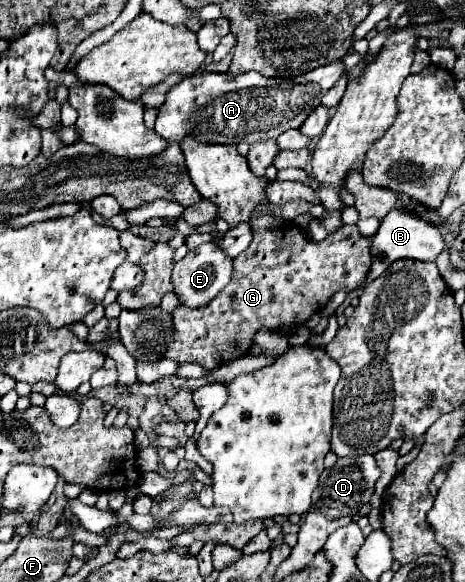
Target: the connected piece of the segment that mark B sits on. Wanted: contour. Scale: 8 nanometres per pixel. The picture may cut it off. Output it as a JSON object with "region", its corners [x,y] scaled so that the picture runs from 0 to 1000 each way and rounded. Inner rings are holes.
{"region":[[[845,357],[845,364],[837,364],[837,371],[828,371],[828,378],[819,378],[815,395],[802,405],[802,416],[798,416],[802,454],[789,471],[785,488],[806,481],[811,474],[819,474],[858,443],[931,450],[953,426],[957,426],[957,416],[935,385],[914,385],[914,378],[905,378],[905,371],[888,371],[888,364],[862,364],[858,357]]]}

